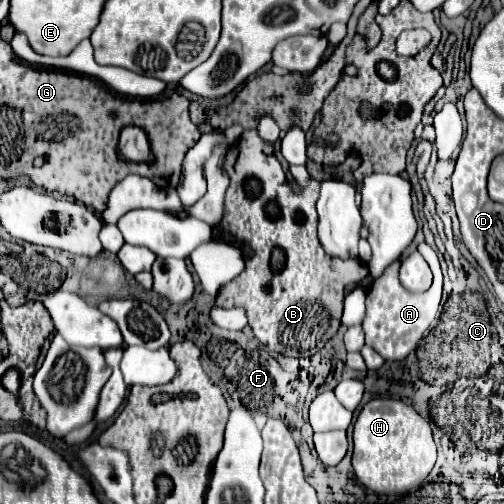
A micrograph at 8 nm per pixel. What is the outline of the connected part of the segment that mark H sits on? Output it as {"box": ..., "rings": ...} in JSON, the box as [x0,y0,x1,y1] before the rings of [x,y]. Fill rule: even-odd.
{"box":[352,398,436,494],"rings":[[[374,398],[358,414],[354,424],[352,466],[358,484],[376,494],[400,494],[418,488],[436,464],[432,428],[412,406],[402,400]]]}

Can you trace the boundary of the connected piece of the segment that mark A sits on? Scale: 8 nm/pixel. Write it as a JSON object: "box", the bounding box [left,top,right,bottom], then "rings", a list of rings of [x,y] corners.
{"box":[362,256,442,360],"rings":[[[432,256],[432,272],[434,282],[430,290],[422,294],[412,294],[400,286],[398,270],[400,262],[394,260],[384,268],[380,278],[374,278],[368,294],[366,294],[366,316],[362,322],[364,334],[366,334],[366,346],[374,348],[380,356],[386,360],[404,360],[412,350],[416,350],[418,340],[424,338],[424,334],[430,332],[430,328],[436,324],[440,316],[440,300],[442,300],[442,274],[436,264],[436,256]]]}

